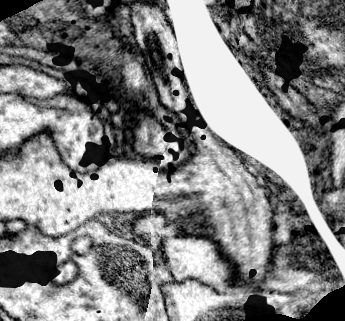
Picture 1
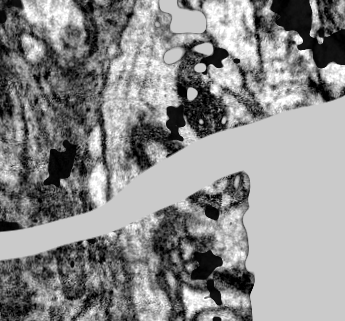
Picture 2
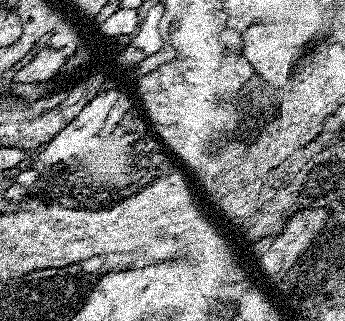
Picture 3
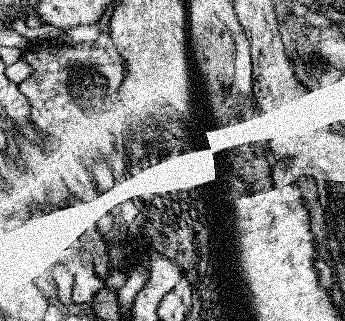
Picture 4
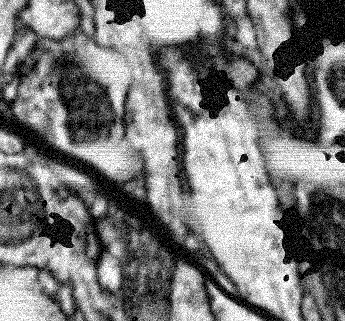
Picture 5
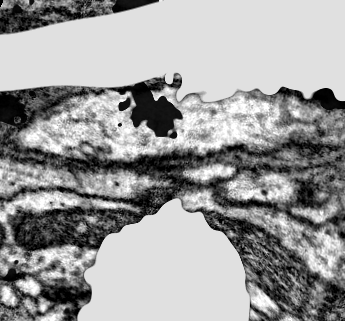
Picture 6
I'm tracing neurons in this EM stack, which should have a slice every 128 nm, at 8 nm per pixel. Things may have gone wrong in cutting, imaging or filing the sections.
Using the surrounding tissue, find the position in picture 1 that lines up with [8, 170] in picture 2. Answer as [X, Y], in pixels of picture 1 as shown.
[311, 29]

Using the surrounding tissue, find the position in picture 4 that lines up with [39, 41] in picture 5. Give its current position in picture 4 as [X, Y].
[41, 28]

